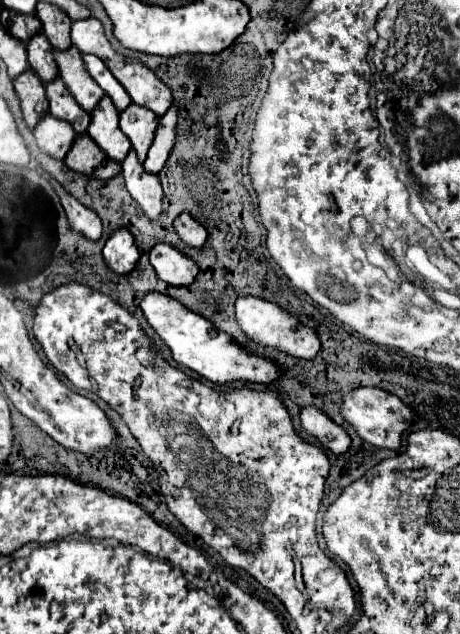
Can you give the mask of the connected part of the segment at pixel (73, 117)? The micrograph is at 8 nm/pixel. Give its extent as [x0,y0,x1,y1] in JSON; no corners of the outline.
[45,76,91,134]

